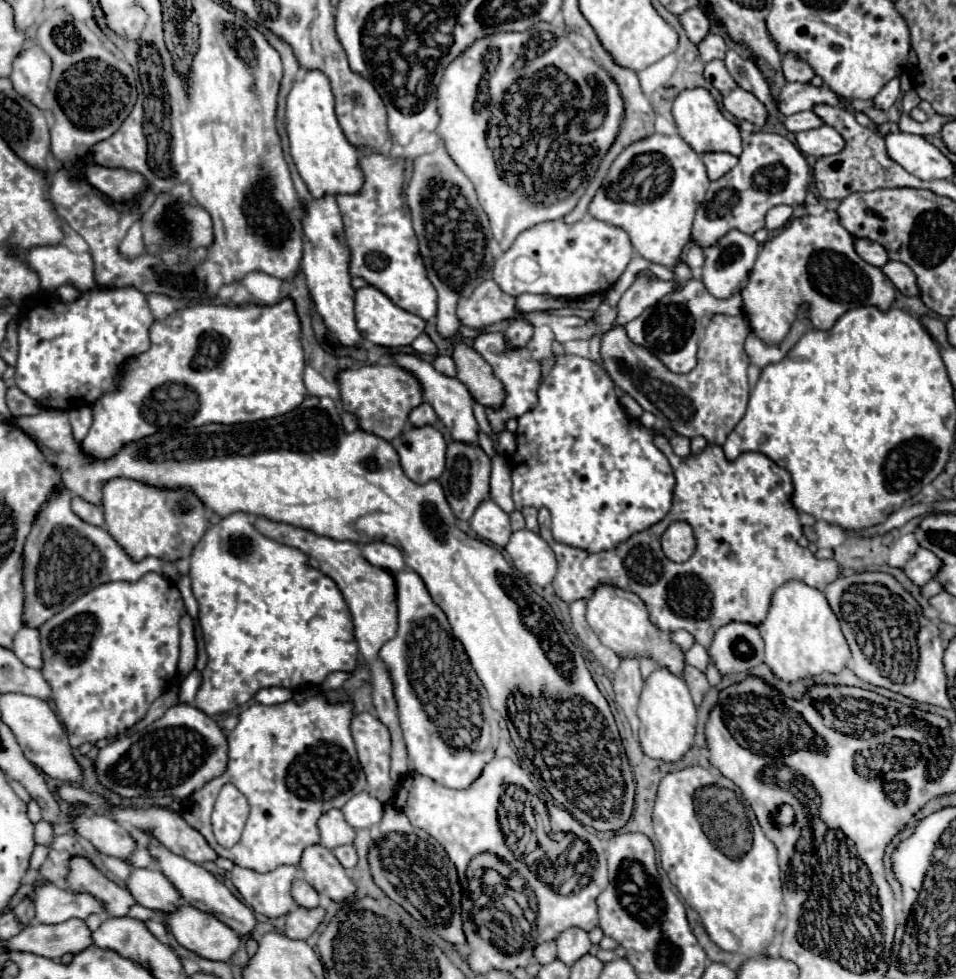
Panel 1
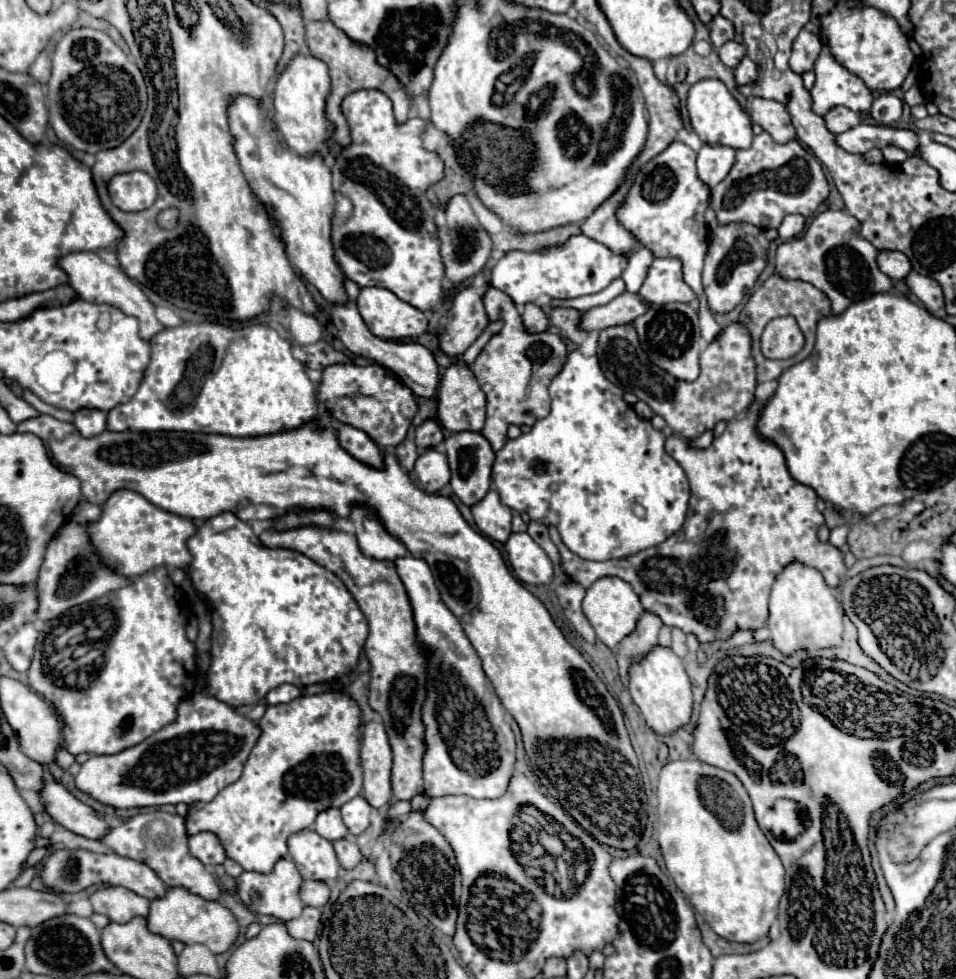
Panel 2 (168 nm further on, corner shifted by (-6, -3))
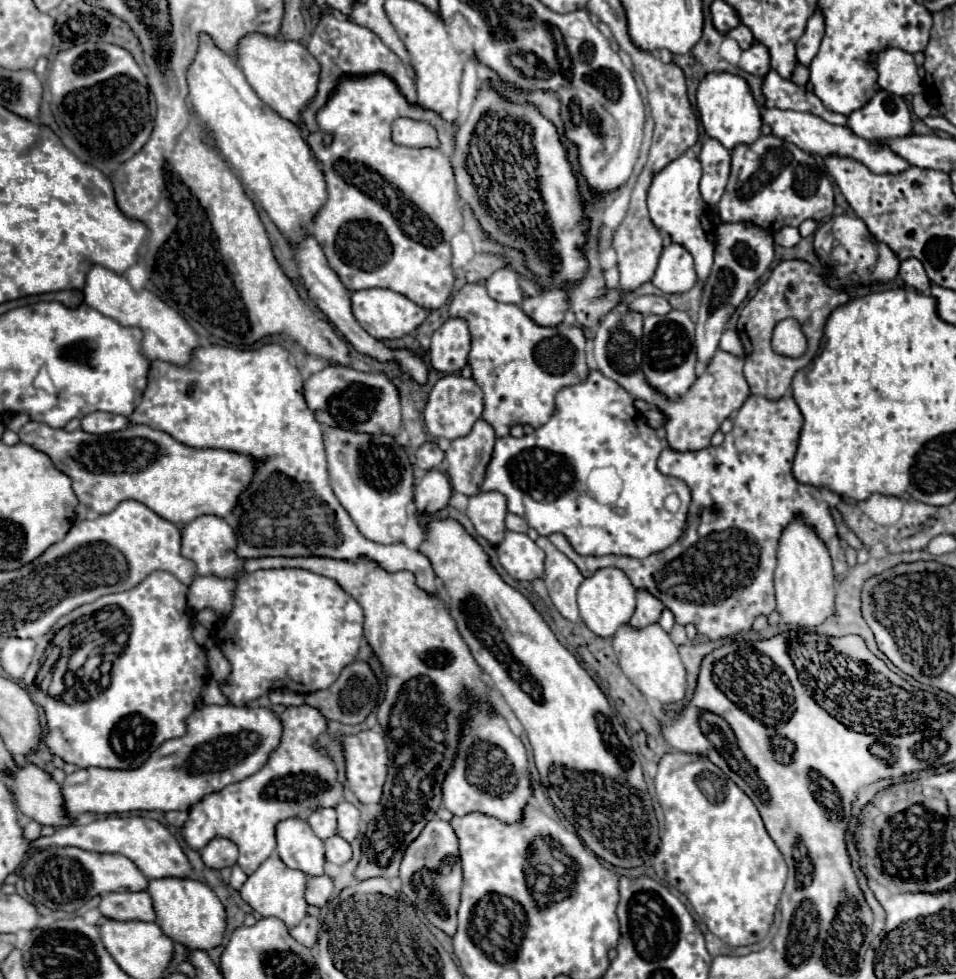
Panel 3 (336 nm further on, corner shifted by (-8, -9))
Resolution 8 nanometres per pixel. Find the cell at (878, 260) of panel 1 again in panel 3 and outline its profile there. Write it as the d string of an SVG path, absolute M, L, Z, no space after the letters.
M917 258L903 260L901 268L899 268L899 276L905 280L907 286L911 286L919 292L927 292L931 288L931 280L929 280L923 264Z

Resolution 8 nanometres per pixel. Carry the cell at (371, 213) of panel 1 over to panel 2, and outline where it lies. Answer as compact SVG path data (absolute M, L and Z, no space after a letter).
M357 90L357 92L351 92L345 100L343 100L343 114L347 116L347 122L349 122L349 128L351 128L351 138L353 138L353 144L347 146L341 154L337 154L337 162L333 166L333 190L335 190L335 198L337 198L337 208L335 208L335 216L333 216L333 248L335 248L335 260L339 262L341 270L345 272L345 276L353 282L357 282L359 286L379 286L379 288L387 288L391 290L397 298L401 298L403 302L415 306L417 310L423 310L423 312L433 312L441 302L443 302L443 289L445 278L445 270L443 270L443 260L441 260L441 254L439 254L439 240L437 240L437 228L435 228L435 222L433 222L433 214L437 210L437 206L433 206L425 192L427 188L437 182L441 176L443 176L443 160L435 154L435 152L427 152L421 148L421 134L423 134L423 128L425 128L425 122L421 118L411 118L407 120L405 124L397 124L395 118L393 118L393 110L391 110L391 100L377 92L377 90Z

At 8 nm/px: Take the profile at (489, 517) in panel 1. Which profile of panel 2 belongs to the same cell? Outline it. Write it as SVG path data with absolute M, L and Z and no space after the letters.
M489 490L489 494L471 508L471 514L477 528L487 538L507 542L511 536L511 508L501 504L501 498L495 490Z

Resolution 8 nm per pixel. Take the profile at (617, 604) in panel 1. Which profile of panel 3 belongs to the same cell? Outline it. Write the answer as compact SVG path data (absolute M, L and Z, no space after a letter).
M599 568L597 572L593 572L593 576L587 576L581 582L577 590L577 604L579 604L579 614L587 624L587 628L597 636L611 638L617 632L617 628L629 622L629 618L633 616L635 588L625 576L625 572L621 572L619 568Z

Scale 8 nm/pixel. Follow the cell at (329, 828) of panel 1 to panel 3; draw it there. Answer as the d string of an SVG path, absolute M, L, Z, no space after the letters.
M317 808L317 810L309 816L307 824L311 826L311 830L313 830L321 840L331 838L331 836L337 834L337 816L335 816L335 810L333 810L333 808Z

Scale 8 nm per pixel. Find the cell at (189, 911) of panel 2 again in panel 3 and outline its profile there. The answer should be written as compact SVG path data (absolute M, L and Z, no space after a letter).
M161 878L151 880L147 892L151 894L155 904L155 922L169 938L187 948L201 950L211 950L221 944L225 932L225 908L207 884L193 878Z

